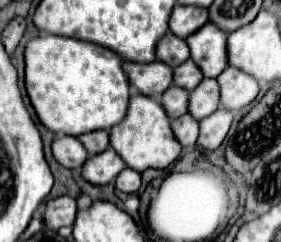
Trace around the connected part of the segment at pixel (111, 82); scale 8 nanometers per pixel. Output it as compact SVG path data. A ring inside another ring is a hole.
M42 35L36 39L30 39L24 49L24 83L26 93L30 97L30 103L40 119L40 123L58 133L58 135L82 135L98 129L112 129L116 123L120 123L128 109L128 77L122 71L120 57L96 43L72 39L72 37L58 37L58 35Z

